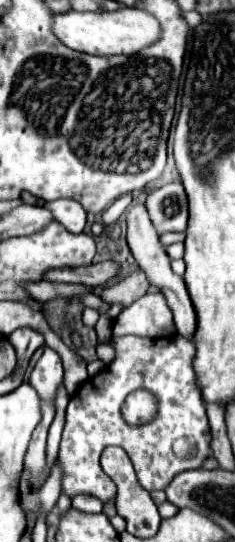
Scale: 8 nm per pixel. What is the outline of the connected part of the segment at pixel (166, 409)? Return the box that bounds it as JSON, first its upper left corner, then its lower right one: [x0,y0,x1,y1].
[58,334,210,502]

